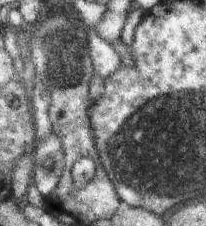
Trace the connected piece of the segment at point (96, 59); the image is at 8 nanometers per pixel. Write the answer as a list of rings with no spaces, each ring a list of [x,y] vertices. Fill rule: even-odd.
[[[87,27],[87,47],[94,72],[104,79],[121,63],[121,58],[115,53],[112,45],[92,27]]]

